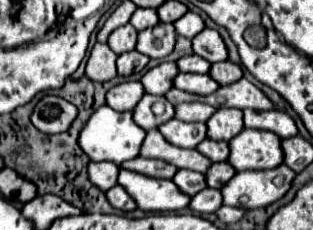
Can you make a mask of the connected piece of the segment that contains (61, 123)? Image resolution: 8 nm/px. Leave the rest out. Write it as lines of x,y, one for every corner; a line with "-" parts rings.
44,96
30,116
32,124
44,134
60,134
66,132
76,118
78,110
70,102
60,96

